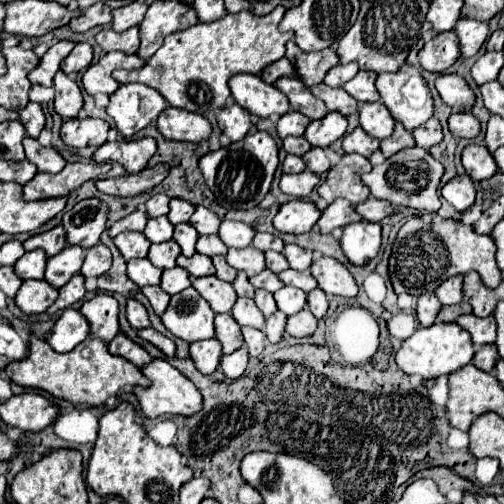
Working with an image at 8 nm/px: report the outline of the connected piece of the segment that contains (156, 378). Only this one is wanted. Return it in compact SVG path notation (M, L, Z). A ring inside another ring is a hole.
M152 358L148 364L144 364L144 368L140 368L144 372L144 376L150 380L150 386L146 388L138 388L134 386L134 396L140 402L142 412L148 418L156 418L162 414L182 414L182 416L192 416L196 410L202 408L202 396L198 392L198 388L184 376L180 374L172 364L168 364L162 358Z

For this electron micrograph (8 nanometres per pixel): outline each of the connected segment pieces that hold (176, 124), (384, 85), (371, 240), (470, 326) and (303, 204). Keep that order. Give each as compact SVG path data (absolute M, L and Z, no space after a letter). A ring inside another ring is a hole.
M168 106L158 116L158 130L168 140L184 140L184 142L200 142L210 136L210 122L198 112L186 112L180 108Z
M404 64L394 74L388 74L388 72L380 74L378 80L376 80L376 88L380 92L382 102L386 104L386 108L394 116L394 120L402 122L404 128L414 130L414 128L424 124L432 116L432 94L430 94L430 90L428 90L428 86L426 86L426 82L424 82L424 78L422 78L418 68Z
M368 220L348 224L348 226L344 226L344 236L342 236L340 244L342 244L346 258L352 264L362 266L368 260L376 258L380 252L380 246L382 246L380 224L368 222Z
M462 314L456 320L464 330L470 332L472 342L476 346L484 346L484 344L492 344L496 342L496 318L494 316L486 316L480 318L476 314Z
M290 200L280 206L280 212L274 216L274 228L278 232L288 234L304 234L310 232L312 226L320 218L320 210L314 202L306 200Z

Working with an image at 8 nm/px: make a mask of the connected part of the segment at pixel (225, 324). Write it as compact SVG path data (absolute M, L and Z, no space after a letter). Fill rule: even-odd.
M218 314L214 324L216 324L216 338L222 342L224 354L230 354L244 344L242 330L236 324L236 320L232 320L232 314Z

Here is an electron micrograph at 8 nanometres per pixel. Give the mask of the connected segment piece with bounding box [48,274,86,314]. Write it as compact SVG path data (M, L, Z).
M74 274L74 276L68 280L68 284L64 284L64 286L60 288L60 296L58 296L58 300L48 308L48 314L56 314L58 310L68 308L70 304L82 300L84 294L86 294L84 276L82 276L82 274Z

